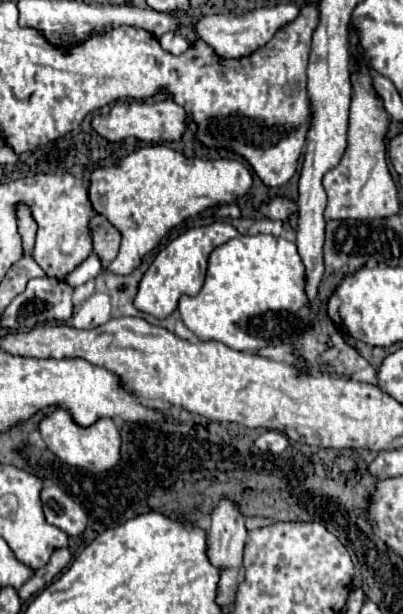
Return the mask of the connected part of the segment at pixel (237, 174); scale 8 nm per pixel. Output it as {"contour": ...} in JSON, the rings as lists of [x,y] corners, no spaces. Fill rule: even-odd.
{"contour":[[[166,145],[142,147],[112,167],[100,167],[90,177],[90,201],[122,235],[120,251],[106,271],[130,275],[160,239],[184,219],[204,209],[234,203],[252,187],[250,171],[236,159],[190,159]]]}

